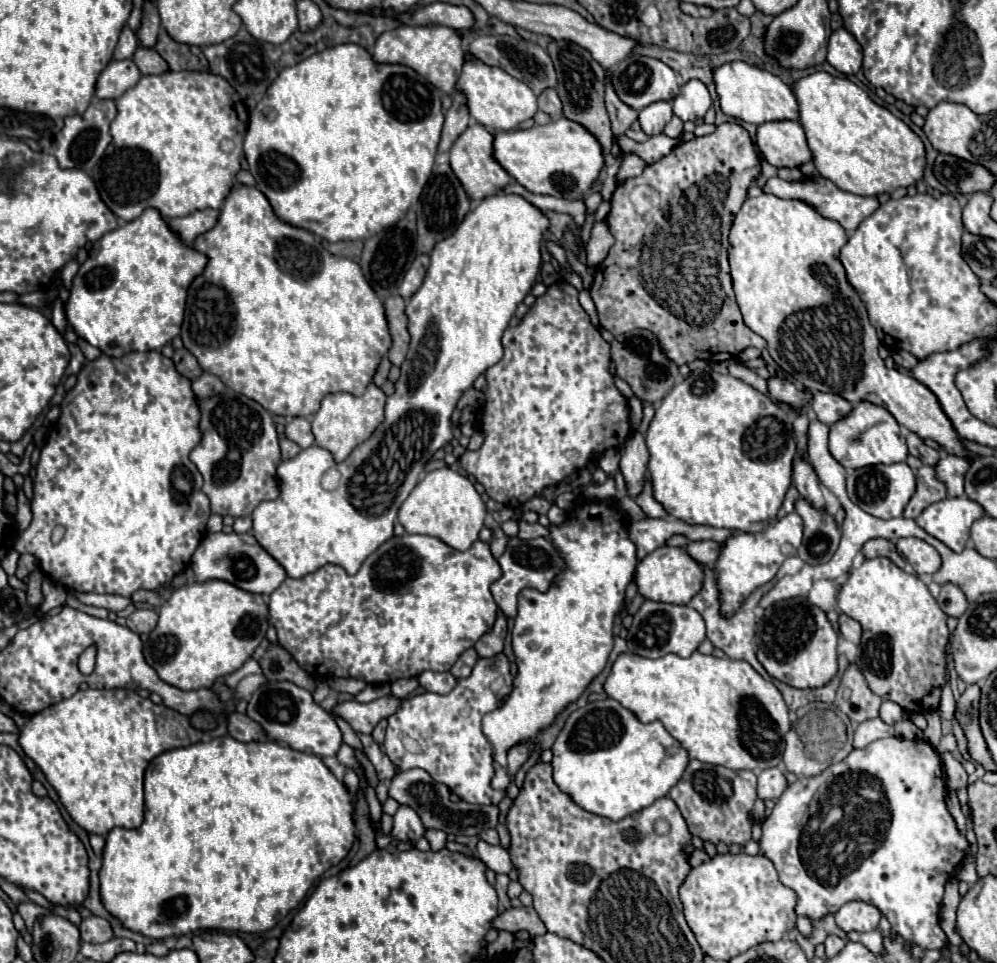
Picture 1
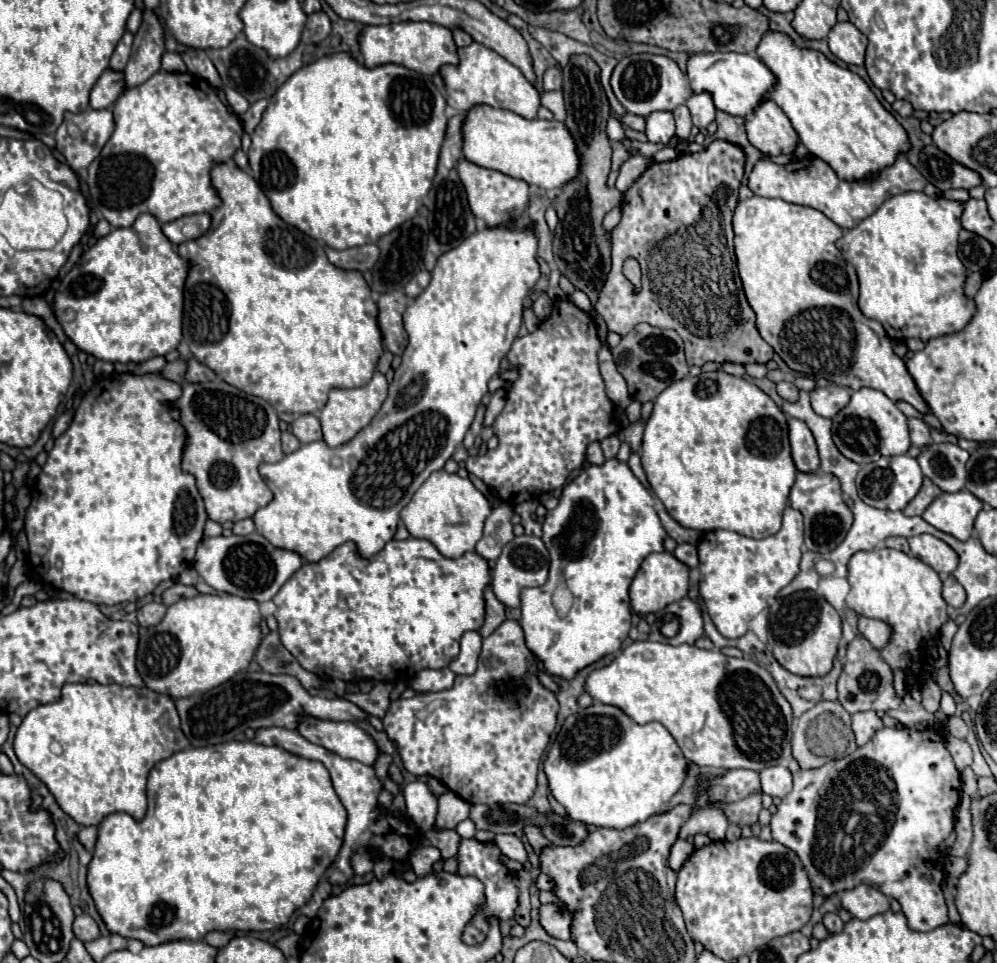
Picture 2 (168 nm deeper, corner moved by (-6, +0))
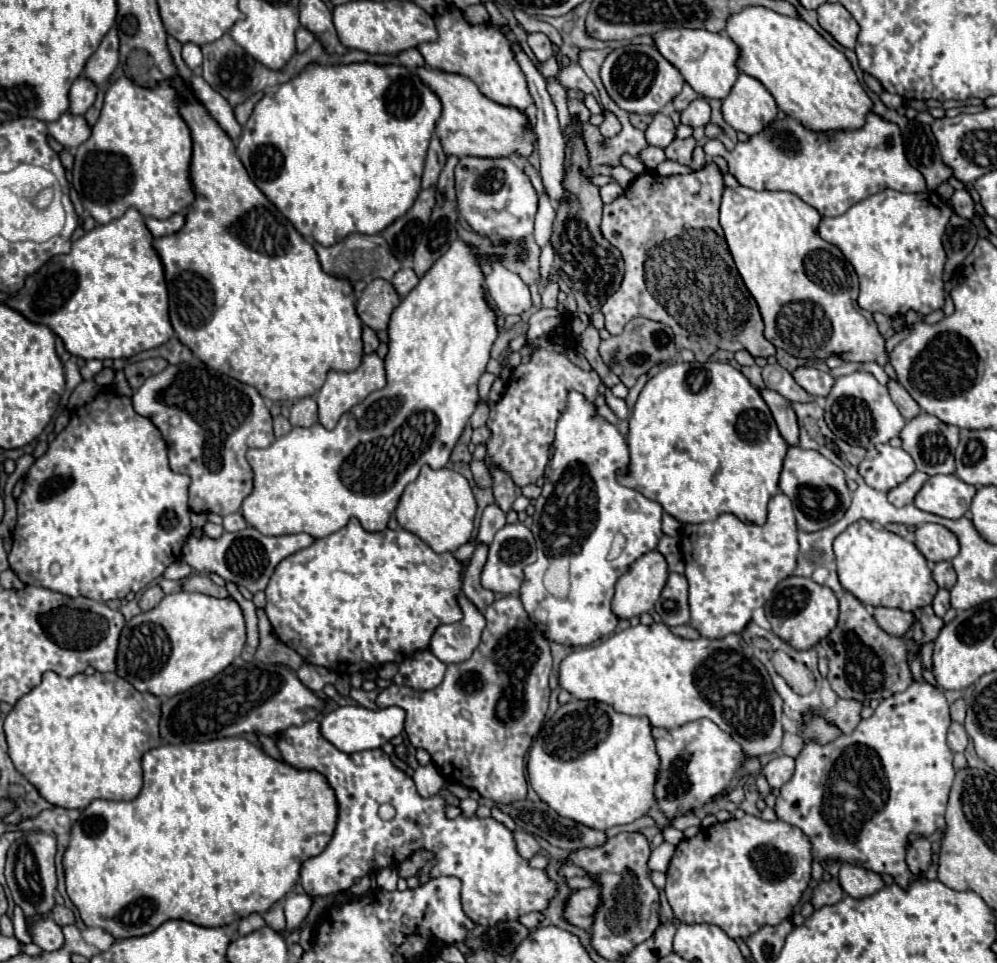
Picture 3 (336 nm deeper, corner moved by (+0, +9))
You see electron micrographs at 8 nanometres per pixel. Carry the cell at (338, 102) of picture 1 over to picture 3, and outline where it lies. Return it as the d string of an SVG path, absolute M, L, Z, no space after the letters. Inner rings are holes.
M308 65L300 75L256 103L236 153L254 185L266 193L298 233L330 247L350 233L380 233L412 207L420 193L424 159L440 109L440 99L408 67Z

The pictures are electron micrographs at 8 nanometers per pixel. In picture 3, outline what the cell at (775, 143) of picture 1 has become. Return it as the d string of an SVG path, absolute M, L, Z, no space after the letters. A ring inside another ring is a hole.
M738 73L728 97L722 99L724 121L746 135L760 133L772 119L776 119L778 107L770 91L754 77Z

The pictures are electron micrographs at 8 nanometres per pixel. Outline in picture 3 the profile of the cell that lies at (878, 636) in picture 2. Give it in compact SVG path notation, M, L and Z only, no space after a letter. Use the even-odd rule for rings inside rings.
M876 607L874 617L878 625L890 635L904 635L912 625L918 623L914 613L906 613L902 609L888 609L888 607Z

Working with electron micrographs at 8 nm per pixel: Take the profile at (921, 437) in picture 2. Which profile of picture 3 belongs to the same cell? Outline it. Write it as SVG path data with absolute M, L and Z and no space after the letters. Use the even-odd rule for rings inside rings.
M890 379L890 381L888 381L888 391L890 391L892 401L896 403L898 411L902 413L902 417L904 417L906 421L914 419L914 417L920 413L918 403L916 403L908 393L906 393L906 389L902 389L902 385L898 385L898 381Z

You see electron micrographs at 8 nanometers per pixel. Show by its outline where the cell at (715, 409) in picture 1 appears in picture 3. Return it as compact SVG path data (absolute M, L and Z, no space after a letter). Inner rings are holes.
M678 361L674 365L666 365L660 373L656 373L652 379L648 379L642 393L638 395L638 401L634 403L634 409L630 415L630 431L628 431L626 439L628 439L628 447L630 447L630 463L628 463L626 473L618 473L618 483L640 491L644 497L648 497L652 501L658 501L662 505L662 509L668 515L672 515L674 519L678 519L682 523L702 523L702 521L712 521L722 513L732 513L738 519L748 521L748 523L756 523L756 525L766 523L766 513L768 513L766 505L778 493L778 477L782 471L784 455L788 451L788 443L780 435L780 431L774 423L774 417L772 417L768 405L764 403L764 399L760 397L758 389L730 363L720 363L720 361L684 363L684 361Z

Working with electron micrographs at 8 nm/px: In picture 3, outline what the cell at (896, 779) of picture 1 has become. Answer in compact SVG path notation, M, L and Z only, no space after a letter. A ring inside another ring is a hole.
M914 681L906 691L902 693L894 693L892 697L884 699L872 713L872 717L868 719L862 719L858 723L858 727L850 733L850 735L840 735L838 739L826 743L826 745L820 745L816 741L808 741L806 747L802 749L802 753L796 757L796 771L794 771L794 777L780 789L780 795L778 795L778 801L776 801L776 815L778 819L802 829L810 841L812 841L812 855L816 861L822 861L822 859L836 859L836 861L848 861L848 863L862 863L866 867L872 867L872 871L876 873L888 873L894 877L894 881L902 887L906 887L910 881L918 879L918 875L912 875L908 865L906 865L906 845L908 845L908 835L910 833L916 833L922 838L926 838L944 827L944 809L946 809L946 803L948 803L948 793L950 793L950 787L952 787L952 781L954 781L954 767L952 767L952 751L948 749L946 745L946 731L950 727L950 711L948 711L948 701L944 697L944 691L926 683L926 681Z

